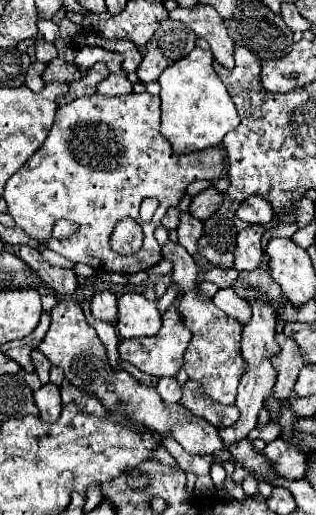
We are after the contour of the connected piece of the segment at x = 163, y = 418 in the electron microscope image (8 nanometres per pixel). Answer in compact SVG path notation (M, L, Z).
M60 301L50 311L50 317L52 317L50 329L44 335L42 343L38 345L38 351L42 355L46 355L46 359L54 367L60 367L72 385L76 385L78 389L82 389L88 395L98 397L104 407L126 413L130 419L146 425L148 429L154 429L156 433L170 435L190 455L212 455L218 449L222 449L222 439L218 437L218 429L214 425L210 425L202 417L194 417L180 403L164 405L154 387L140 385L128 371L114 371L110 367L110 363L106 365L106 351L102 347L102 341L98 339L94 327L90 327L86 323L82 307L78 303Z

